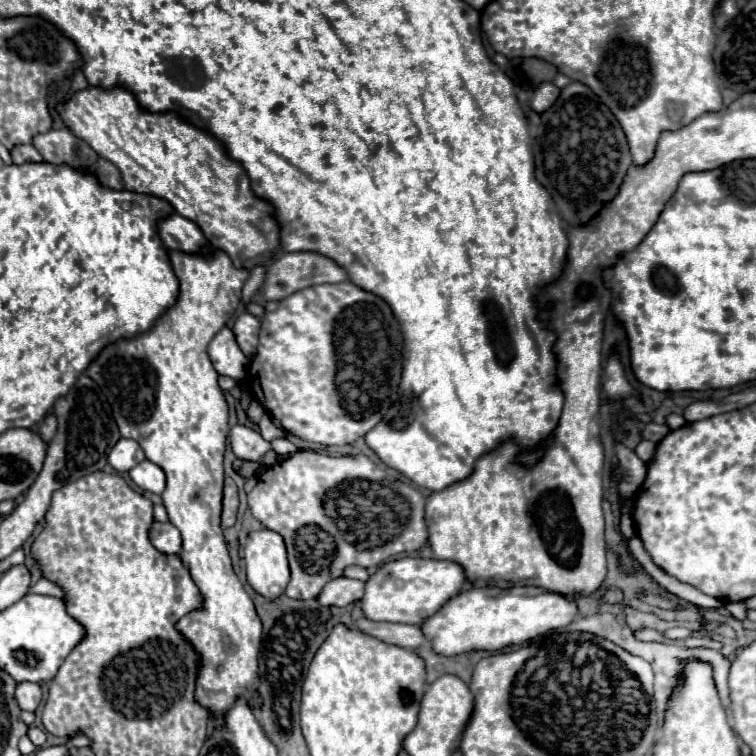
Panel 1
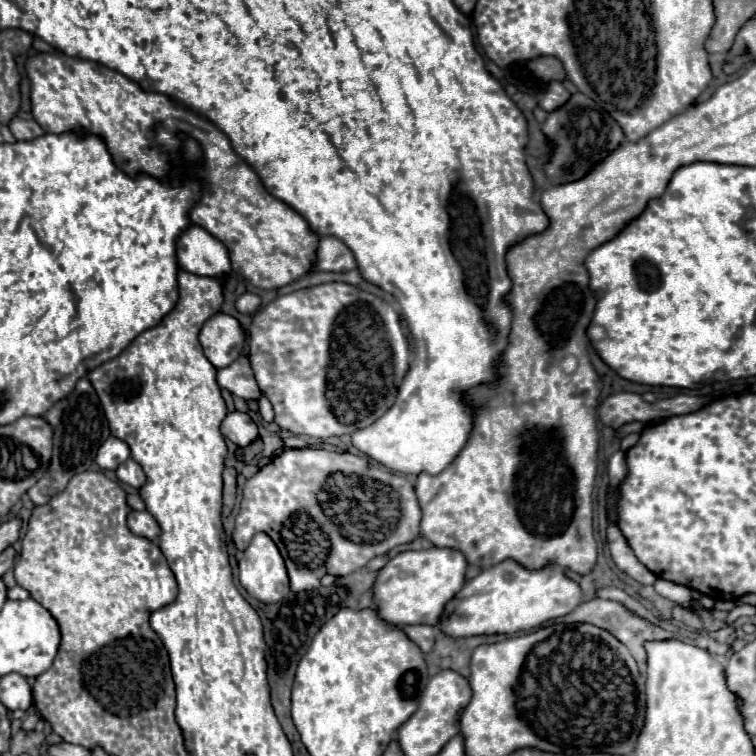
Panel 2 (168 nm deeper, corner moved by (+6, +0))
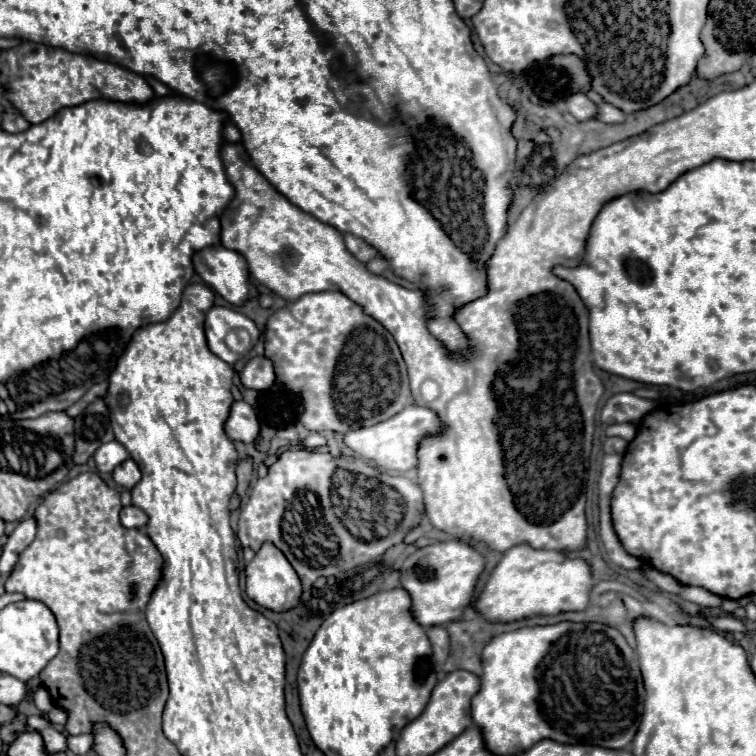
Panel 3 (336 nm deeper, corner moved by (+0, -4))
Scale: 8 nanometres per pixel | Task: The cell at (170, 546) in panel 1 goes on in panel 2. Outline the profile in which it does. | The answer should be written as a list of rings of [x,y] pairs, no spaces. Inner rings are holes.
[[[132,510],[130,514],[128,514],[128,518],[126,518],[126,524],[128,524],[128,528],[136,534],[136,536],[144,536],[144,538],[148,538],[148,540],[154,540],[154,538],[158,538],[158,534],[160,534],[160,528],[158,528],[158,522],[152,518],[152,514],[150,512],[136,512],[136,510]]]

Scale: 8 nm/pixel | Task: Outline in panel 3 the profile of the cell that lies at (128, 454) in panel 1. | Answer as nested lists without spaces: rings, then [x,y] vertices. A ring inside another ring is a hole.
[[[112,440],[108,444],[102,444],[96,450],[96,454],[94,454],[98,472],[112,472],[116,466],[120,466],[128,458],[130,458],[128,450],[120,442],[116,442],[116,440]]]

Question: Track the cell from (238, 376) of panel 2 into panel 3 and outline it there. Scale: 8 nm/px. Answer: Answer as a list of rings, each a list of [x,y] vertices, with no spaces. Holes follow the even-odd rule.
[[[256,356],[252,358],[242,370],[240,370],[240,382],[244,388],[256,390],[256,392],[264,392],[272,386],[274,382],[274,370],[272,370],[272,362],[264,356]]]

